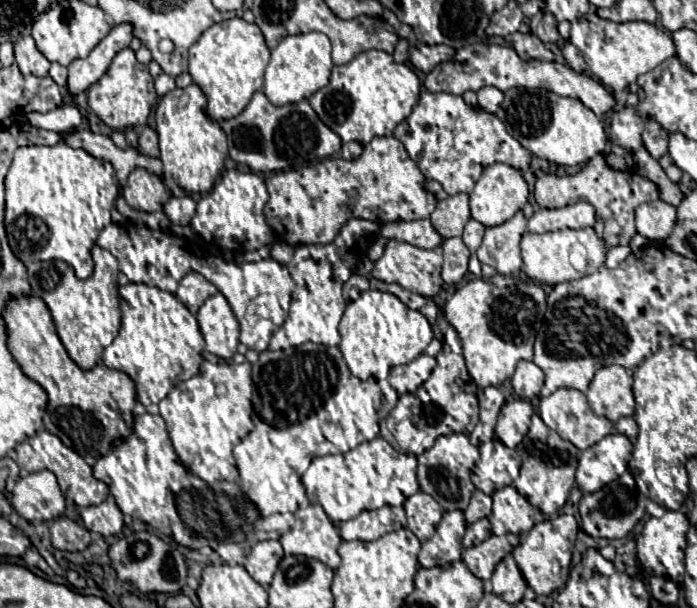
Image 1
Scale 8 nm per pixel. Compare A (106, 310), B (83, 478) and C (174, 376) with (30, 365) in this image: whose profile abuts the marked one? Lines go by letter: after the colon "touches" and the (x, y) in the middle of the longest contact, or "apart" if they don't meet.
A: touches (58, 335)
B: touches (65, 444)
C: touches (128, 376)

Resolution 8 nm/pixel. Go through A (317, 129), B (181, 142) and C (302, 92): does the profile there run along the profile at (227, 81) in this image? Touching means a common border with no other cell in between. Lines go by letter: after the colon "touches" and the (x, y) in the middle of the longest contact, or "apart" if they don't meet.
A: touches (241, 110)
B: touches (206, 103)
C: touches (268, 61)

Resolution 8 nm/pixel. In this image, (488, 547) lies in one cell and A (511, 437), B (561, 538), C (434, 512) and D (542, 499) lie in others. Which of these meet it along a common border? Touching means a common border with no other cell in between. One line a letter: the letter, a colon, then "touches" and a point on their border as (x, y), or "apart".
A: apart
B: touches (515, 546)
C: apart
D: apart

